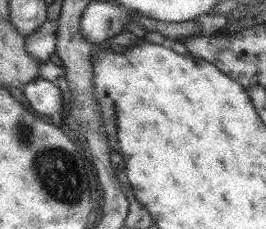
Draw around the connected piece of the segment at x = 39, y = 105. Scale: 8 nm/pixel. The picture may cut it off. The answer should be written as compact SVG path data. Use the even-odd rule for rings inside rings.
M38 79L28 83L23 89L25 97L30 100L33 110L48 116L60 114L64 108L64 98L57 83Z

